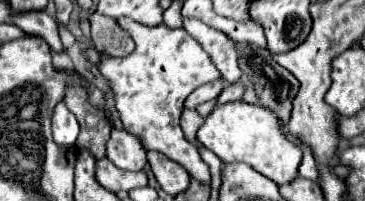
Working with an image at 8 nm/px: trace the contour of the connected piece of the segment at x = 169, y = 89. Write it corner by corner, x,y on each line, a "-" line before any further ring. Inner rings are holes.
119,18
117,22
131,34
137,48
127,58
107,58
99,70
115,92
115,106
125,130
129,134
137,134
147,150
161,152
173,162
181,164
201,184
211,184
209,166
201,160
197,148
185,140
183,130
177,124
189,92
201,84
221,80
221,72
217,72
213,60
201,48
201,44
183,28
173,30
165,24
151,28
129,18

